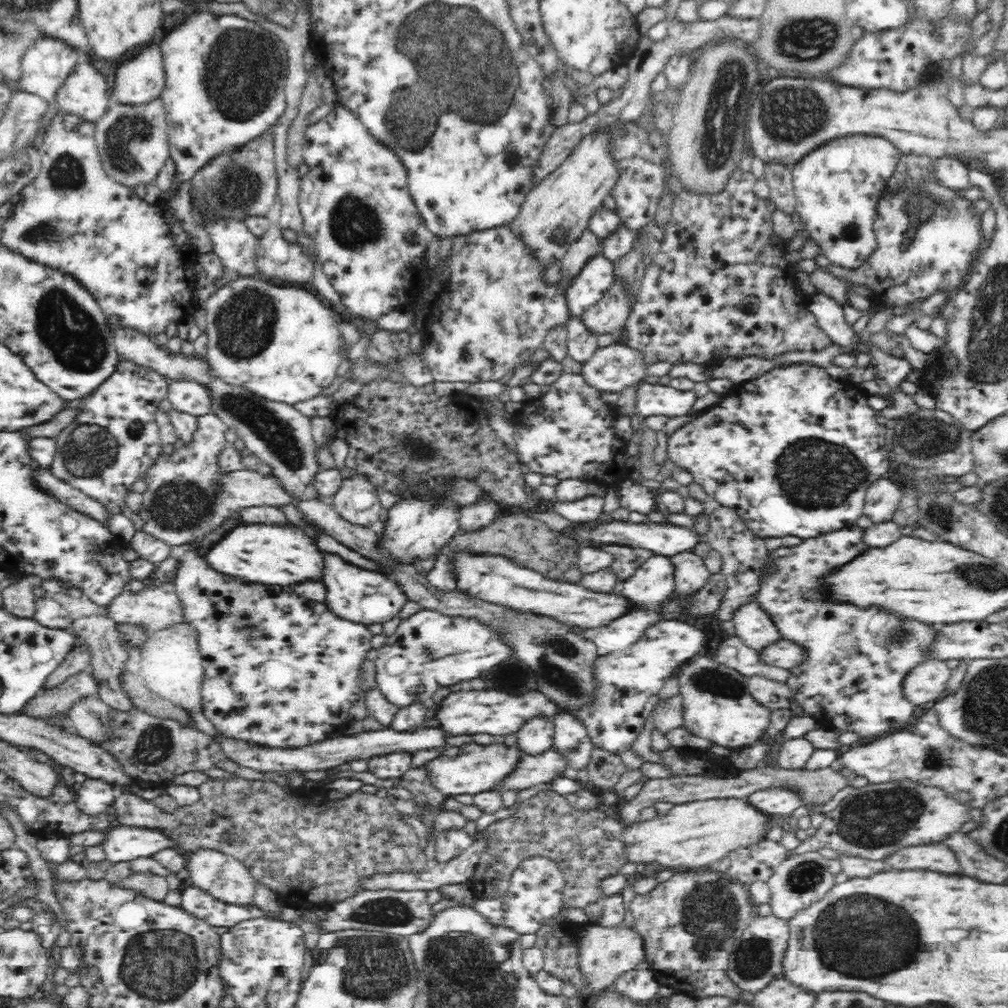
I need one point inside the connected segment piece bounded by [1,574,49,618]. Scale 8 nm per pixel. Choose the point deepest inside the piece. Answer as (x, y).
(18, 599)

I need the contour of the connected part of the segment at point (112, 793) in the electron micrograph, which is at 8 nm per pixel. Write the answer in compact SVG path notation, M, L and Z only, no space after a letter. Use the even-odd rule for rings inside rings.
M88 778L75 792L75 803L82 815L99 816L112 813L119 789L102 779Z

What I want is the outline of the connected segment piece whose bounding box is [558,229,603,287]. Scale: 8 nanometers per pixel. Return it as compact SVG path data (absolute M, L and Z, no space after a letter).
M586 229L570 244L566 256L562 260L563 279L558 286L564 287L567 280L575 274L592 258L600 256L603 252L602 239Z

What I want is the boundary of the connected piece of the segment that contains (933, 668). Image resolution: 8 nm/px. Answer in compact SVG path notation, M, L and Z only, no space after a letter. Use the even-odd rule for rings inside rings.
M932 658L906 678L904 692L908 700L924 707L931 707L944 699L946 684L952 678L952 670L947 662ZM932 702L932 704L930 704Z

